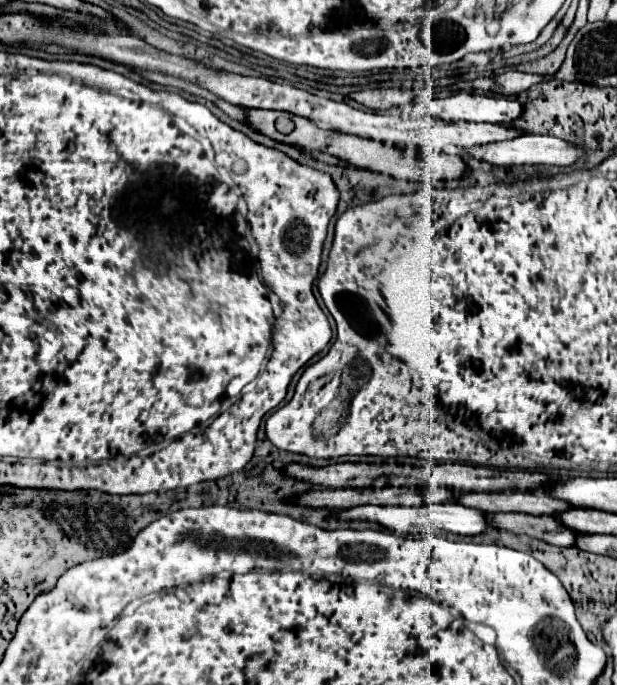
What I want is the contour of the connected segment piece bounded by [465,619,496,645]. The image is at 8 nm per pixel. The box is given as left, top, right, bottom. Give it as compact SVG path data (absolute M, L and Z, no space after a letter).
M465 619L466 625L468 625L469 629L483 642L488 643L490 645L496 644L496 631L494 631L494 627L490 627L490 625L484 625L484 623L476 623L476 621L470 621L470 619Z

